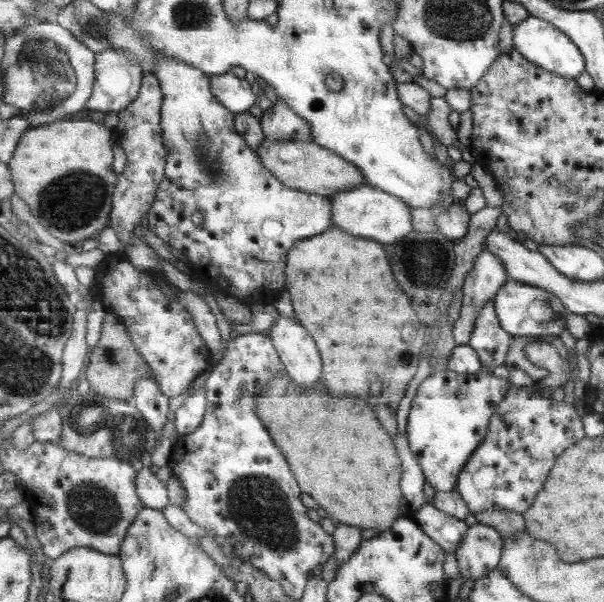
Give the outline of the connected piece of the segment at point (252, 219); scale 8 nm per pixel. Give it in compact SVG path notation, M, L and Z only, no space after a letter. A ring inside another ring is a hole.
M160 56L154 76L161 82L161 90L164 91L164 105L162 106L162 127L164 134L164 143L168 150L168 165L166 166L165 180L160 184L160 189L156 194L156 201L152 209L148 212L148 229L150 229L158 239L168 242L173 248L179 250L183 256L190 260L190 272L193 277L197 278L213 292L228 293L231 297L237 297L246 305L252 304L275 304L279 292L284 290L288 285L288 276L286 275L286 266L288 265L289 251L299 241L316 237L323 234L327 229L331 229L335 222L333 221L332 201L329 197L320 194L307 194L300 190L295 190L281 182L280 179L272 173L261 162L256 150L248 145L245 137L236 130L235 113L228 109L213 94L212 78L205 75L203 70L191 66L187 62L177 60L176 58L166 58Z

